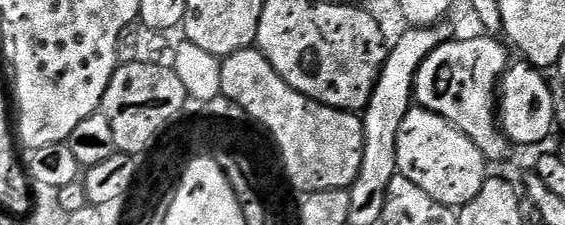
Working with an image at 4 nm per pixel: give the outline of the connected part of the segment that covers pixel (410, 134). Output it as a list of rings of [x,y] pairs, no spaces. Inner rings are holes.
[[[413,105],[402,117],[402,129],[397,137],[397,169],[402,177],[410,177],[418,189],[430,193],[434,201],[442,201],[447,207],[461,208],[482,190],[485,179],[489,178],[489,164],[484,154],[450,121],[438,113],[422,106]]]

